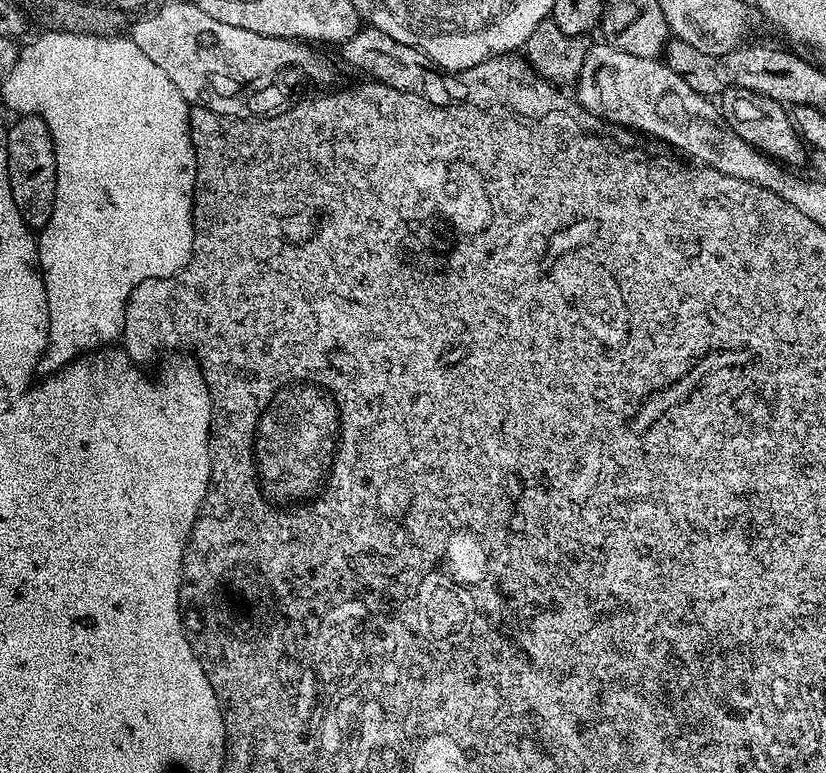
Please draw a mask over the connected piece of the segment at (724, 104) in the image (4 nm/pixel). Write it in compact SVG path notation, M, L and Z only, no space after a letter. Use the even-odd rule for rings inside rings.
M731 87L722 92L718 98L718 112L728 127L748 144L753 145L760 152L772 157L777 163L799 168L808 160L808 148L796 131L792 117L787 107L776 99L758 94L754 90L741 87Z

